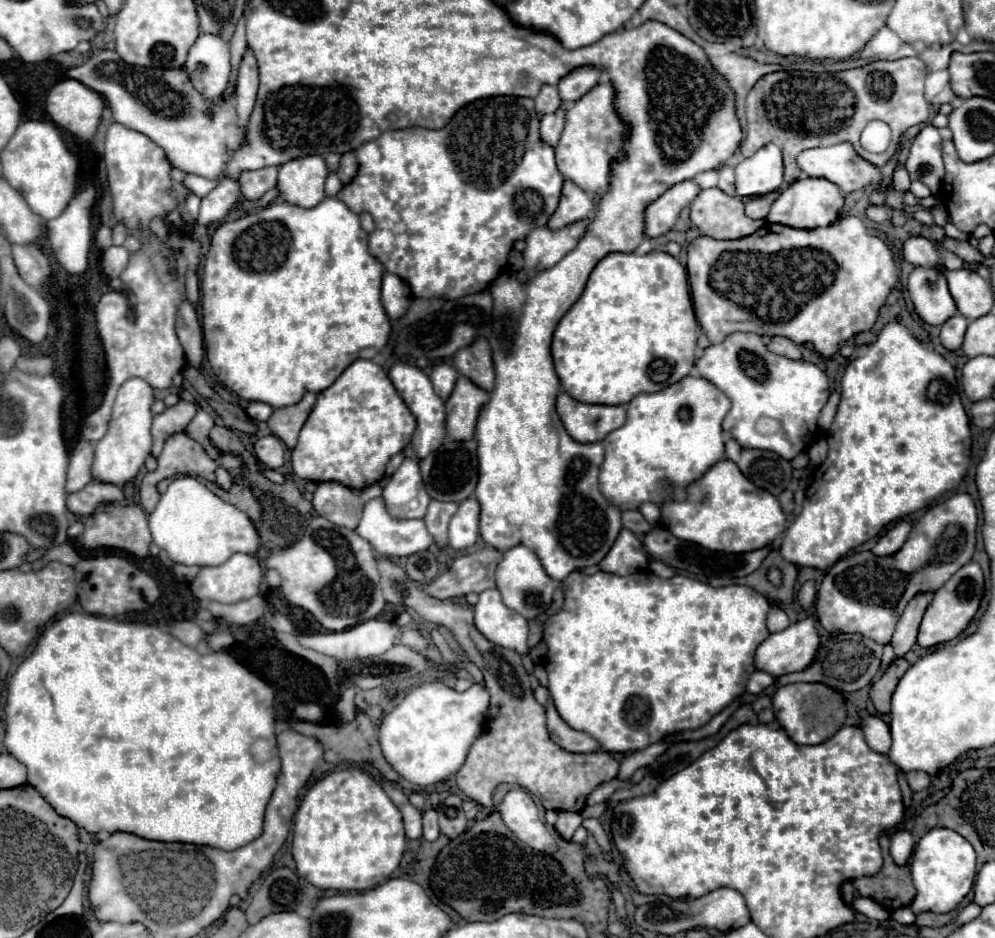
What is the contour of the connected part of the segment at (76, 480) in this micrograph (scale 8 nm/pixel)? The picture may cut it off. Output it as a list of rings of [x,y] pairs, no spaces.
[[[80,440],[70,456],[70,466],[66,476],[66,494],[82,490],[90,482],[92,458],[94,458],[94,446],[86,440]]]

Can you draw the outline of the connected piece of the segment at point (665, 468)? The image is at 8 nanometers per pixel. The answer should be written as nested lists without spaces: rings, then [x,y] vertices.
[[[686,376],[680,382],[668,386],[666,390],[654,394],[638,394],[628,404],[626,424],[618,430],[610,432],[604,438],[606,458],[600,468],[600,486],[602,494],[620,510],[632,508],[636,510],[642,502],[662,502],[662,484],[672,482],[676,486],[674,494],[678,494],[678,486],[686,486],[686,482],[694,482],[706,466],[724,458],[724,438],[722,438],[722,422],[730,410],[730,400],[722,394],[710,380],[700,376]]]

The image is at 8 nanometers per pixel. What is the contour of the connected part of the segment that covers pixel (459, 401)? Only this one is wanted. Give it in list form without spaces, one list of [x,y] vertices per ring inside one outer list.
[[[460,376],[454,392],[446,400],[446,432],[448,440],[462,442],[474,438],[476,422],[488,402],[488,392],[480,390],[468,378]]]

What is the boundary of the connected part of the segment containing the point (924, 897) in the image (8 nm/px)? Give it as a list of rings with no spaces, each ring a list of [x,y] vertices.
[[[934,828],[922,836],[916,844],[912,856],[912,880],[918,890],[914,902],[910,904],[914,912],[950,912],[954,910],[964,896],[970,892],[976,876],[976,852],[966,838],[954,830]]]

